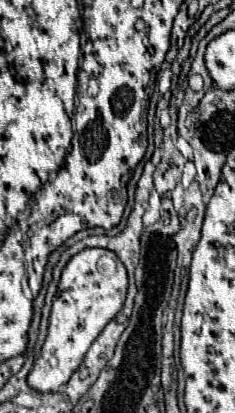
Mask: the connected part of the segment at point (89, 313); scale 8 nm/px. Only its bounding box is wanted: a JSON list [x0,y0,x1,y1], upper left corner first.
[27,249,127,393]

